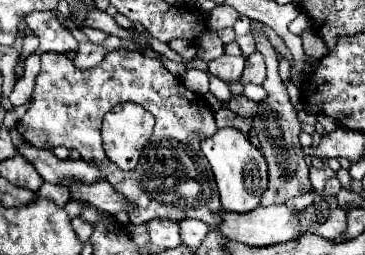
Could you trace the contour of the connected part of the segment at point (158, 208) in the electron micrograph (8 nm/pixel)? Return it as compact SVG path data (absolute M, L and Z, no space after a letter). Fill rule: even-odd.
M113 50L99 66L87 70L77 68L75 60L65 54L43 52L31 106L17 122L17 130L25 142L45 150L65 146L67 150L75 150L83 160L99 164L107 182L135 204L135 212L129 212L133 224L153 218L179 222L187 216L203 220L209 226L221 224L219 214L223 212L223 206L217 184L207 158L199 148L199 140L211 136L215 128L215 116L203 96L187 90L177 76L167 72L161 60L143 56L135 50ZM119 102L139 102L155 114L157 120L153 148L149 148L151 152L145 154L131 172L117 168L101 146L101 120L105 112Z

